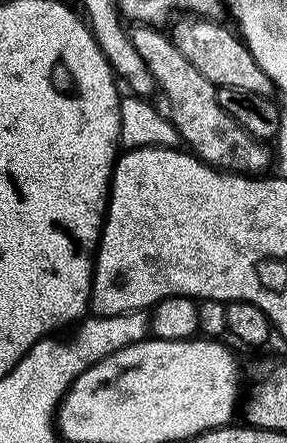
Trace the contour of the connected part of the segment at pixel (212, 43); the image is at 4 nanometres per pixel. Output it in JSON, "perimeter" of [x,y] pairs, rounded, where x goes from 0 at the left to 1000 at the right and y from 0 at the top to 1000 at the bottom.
{"perimeter":[[[659,36],[648,50],[631,50],[617,61],[606,63],[603,77],[596,74],[599,93],[617,97],[617,106],[624,108],[624,117],[638,117],[638,126],[652,126],[652,135],[666,135],[666,144],[679,144],[679,153],[693,153],[693,163],[707,163],[707,172],[721,172],[721,181],[742,194],[787,194],[791,199],[847,199],[847,208],[902,208],[906,212],[937,212],[944,203],[944,183],[934,169],[923,167],[916,153],[902,149],[889,126],[875,122],[864,108],[854,106],[854,93],[843,90],[836,81],[829,81],[808,65],[794,68],[784,59],[767,59],[763,52],[742,50],[756,45],[732,45],[714,36]]]}

